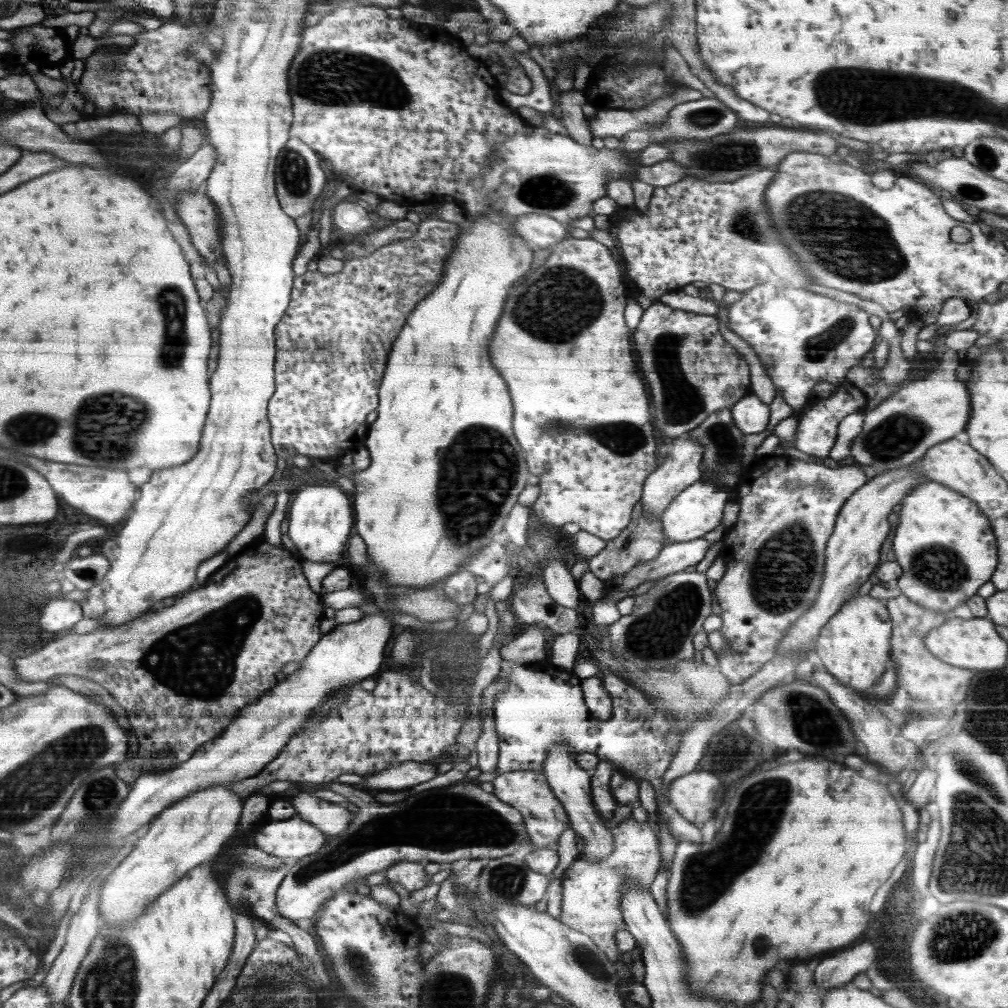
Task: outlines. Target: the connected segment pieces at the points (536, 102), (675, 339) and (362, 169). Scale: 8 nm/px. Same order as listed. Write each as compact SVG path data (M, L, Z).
M526 52L515 53L514 60L519 62L524 68L527 76L531 80L533 87L531 91L526 95L518 95L509 92L504 88L504 100L508 103L512 109L518 109L519 107L530 107L539 113L550 114L554 110L553 95L551 94L550 83L544 76L540 65L536 63Z
M658 300L646 308L633 334L636 352L640 354L640 368L644 368L644 378L648 378L648 388L652 390L652 426L669 436L670 440L696 429L717 410L731 409L748 394L748 364L736 356L736 350L730 344L726 344L726 340L718 332L715 316L674 309Z
M342 6L322 17L320 22L304 30L304 48L300 56L293 60L289 68L289 88L292 102L295 106L295 122L291 128L291 135L306 142L312 150L324 155L332 163L333 174L339 182L349 185L351 195L361 192L374 192L382 200L396 202L409 208L414 205L431 205L438 200L438 196L450 194L454 201L466 210L467 218L478 218L487 210L497 210L509 218L536 213L550 215L561 223L570 223L582 218L594 209L594 202L606 196L608 181L612 179L630 180L634 178L638 165L633 164L629 154L623 154L616 149L596 149L584 146L569 136L552 133L543 126L526 126L510 108L500 106L498 100L498 81L488 68L474 57L468 56L467 47L457 36L449 33L448 38L426 38L420 36L414 25L406 24L408 20L392 19L382 8L376 6Z

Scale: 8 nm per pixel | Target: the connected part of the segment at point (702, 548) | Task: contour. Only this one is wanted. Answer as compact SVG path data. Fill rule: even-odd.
M705 537L681 543L666 544L654 561L643 562L635 566L623 577L616 577L616 585L621 593L637 589L648 580L660 580L684 570L687 566L697 565L710 547Z

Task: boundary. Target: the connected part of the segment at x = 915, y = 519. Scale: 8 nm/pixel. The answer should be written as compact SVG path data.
M934 481L920 483L914 492L903 498L902 504L898 529L892 542L896 562L903 567L897 588L917 605L944 613L950 619L957 606L976 595L980 586L990 582L999 563L996 535L976 501Z

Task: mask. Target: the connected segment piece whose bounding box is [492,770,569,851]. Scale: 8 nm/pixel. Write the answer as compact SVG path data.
M515 770L506 774L498 774L492 781L493 794L504 803L521 811L526 820L527 832L530 835L530 850L551 847L558 842L560 835L568 827L569 819L563 804L556 799L547 778L542 772L533 770Z

